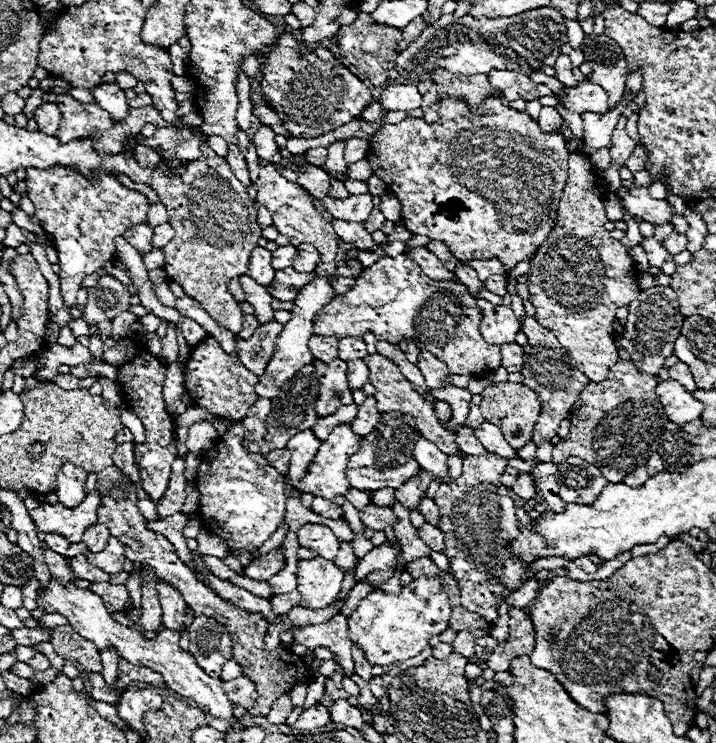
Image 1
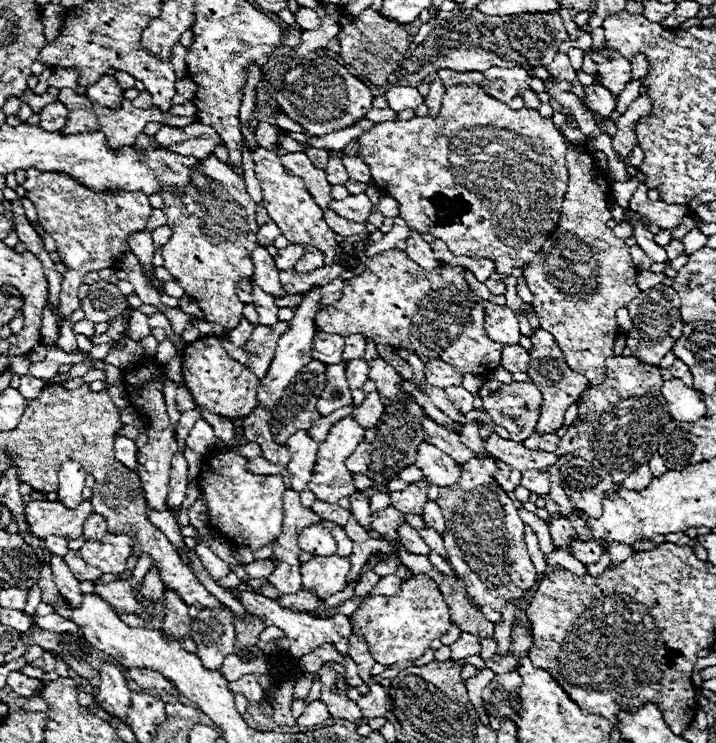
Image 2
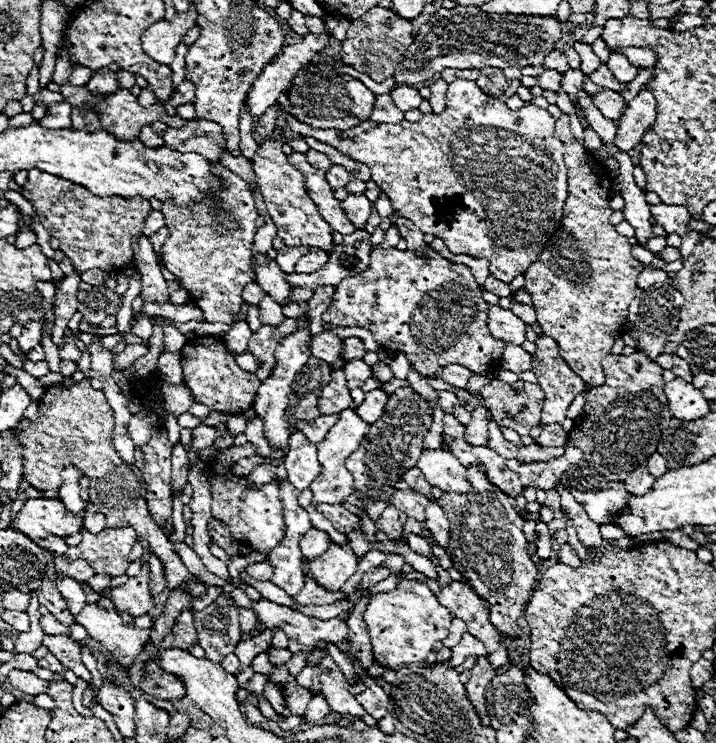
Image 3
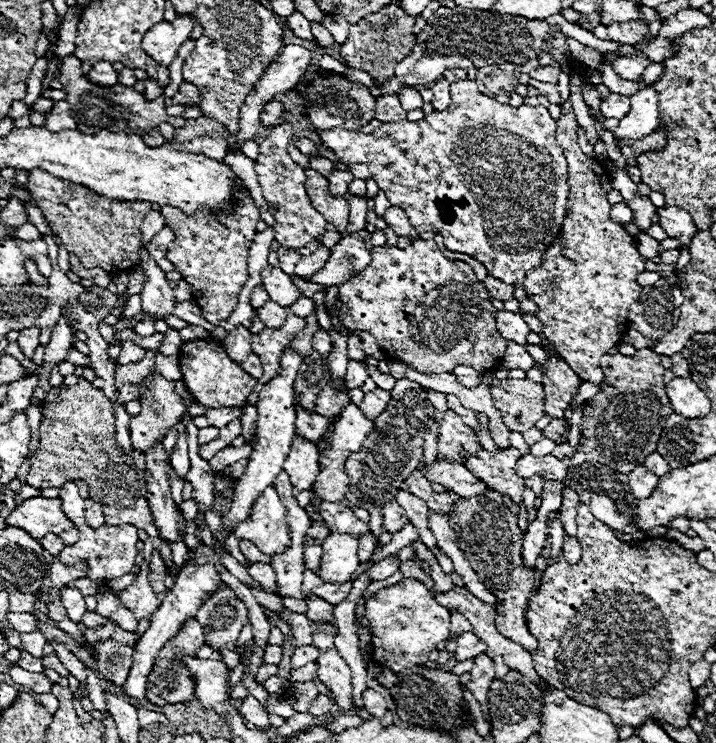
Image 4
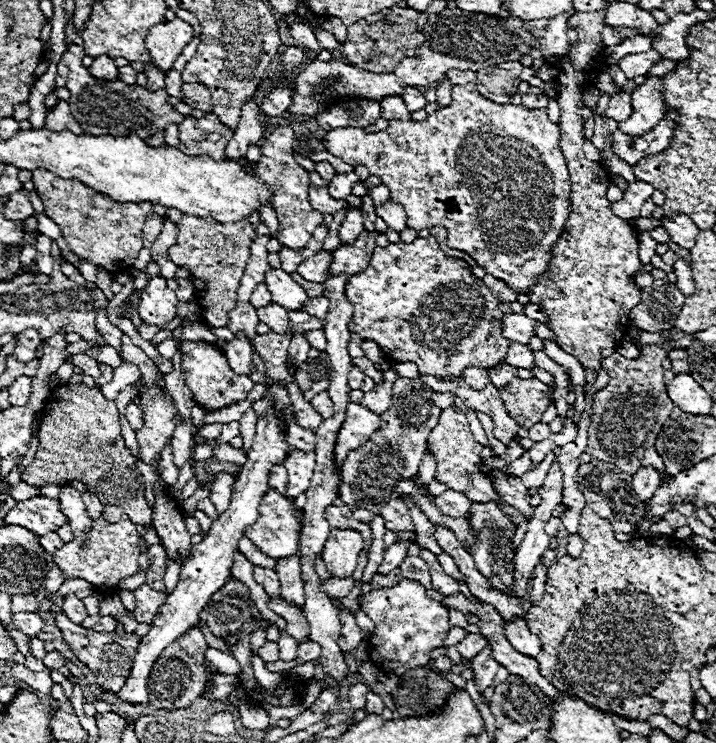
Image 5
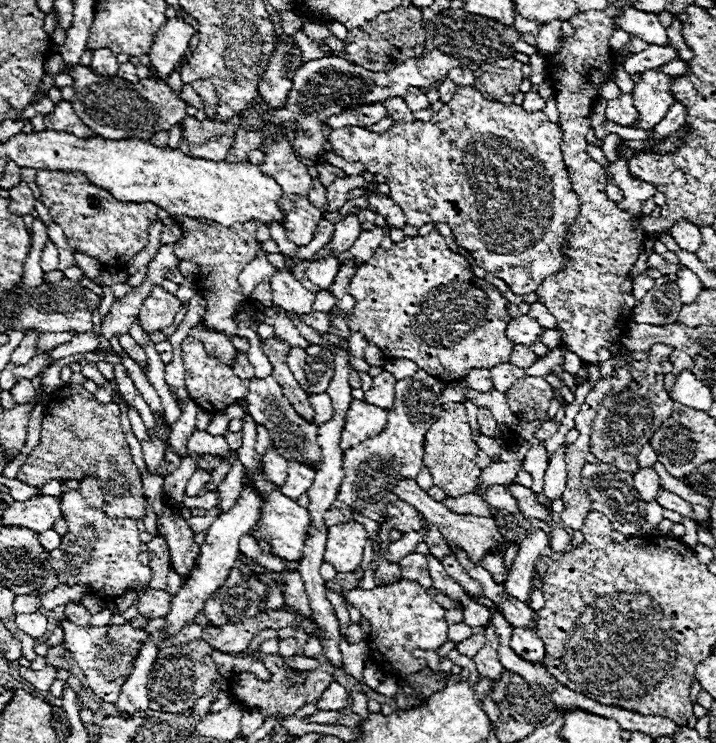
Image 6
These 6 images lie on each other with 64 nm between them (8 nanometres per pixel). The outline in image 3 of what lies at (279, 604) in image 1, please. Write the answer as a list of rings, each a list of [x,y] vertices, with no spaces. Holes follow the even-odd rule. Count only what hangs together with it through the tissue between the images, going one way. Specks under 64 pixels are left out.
[[[308,564],[304,566],[304,574],[306,574],[304,590],[294,598],[298,604],[322,606],[322,604],[334,604],[334,602],[346,598],[346,594],[344,594],[342,590],[324,590],[320,584],[316,584],[316,582],[308,576]]]

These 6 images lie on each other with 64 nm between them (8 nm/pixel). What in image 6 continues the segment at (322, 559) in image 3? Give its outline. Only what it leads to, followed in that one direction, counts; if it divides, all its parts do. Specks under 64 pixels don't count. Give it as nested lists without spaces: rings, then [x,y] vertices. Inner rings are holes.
[[[356,520],[330,526],[324,560],[330,562],[338,572],[352,572],[362,562],[366,540],[368,540],[366,528]]]

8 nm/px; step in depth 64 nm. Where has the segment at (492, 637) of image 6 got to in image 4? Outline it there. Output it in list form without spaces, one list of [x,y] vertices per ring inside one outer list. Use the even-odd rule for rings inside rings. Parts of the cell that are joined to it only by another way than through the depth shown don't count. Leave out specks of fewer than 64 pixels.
[[[484,652],[474,658],[474,668],[472,668],[472,680],[466,684],[466,688],[472,692],[472,696],[480,702],[482,712],[488,714],[488,686],[494,680],[494,660]]]

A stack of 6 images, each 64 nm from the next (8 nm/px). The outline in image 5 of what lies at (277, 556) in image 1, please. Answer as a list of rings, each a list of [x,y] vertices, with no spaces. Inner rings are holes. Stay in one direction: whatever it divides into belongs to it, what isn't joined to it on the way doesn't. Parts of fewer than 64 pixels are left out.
[[[254,566],[254,580],[266,590],[266,594],[270,598],[280,598],[280,582],[278,582],[278,574],[270,568],[260,568]]]

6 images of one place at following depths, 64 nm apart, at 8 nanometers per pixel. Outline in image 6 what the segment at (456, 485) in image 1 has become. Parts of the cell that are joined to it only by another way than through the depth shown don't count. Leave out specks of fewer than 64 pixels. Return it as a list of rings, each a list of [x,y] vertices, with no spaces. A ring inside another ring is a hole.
[[[490,554],[490,556],[486,556],[484,558],[484,562],[482,562],[482,566],[486,568],[486,570],[490,570],[492,572],[492,578],[498,582],[498,584],[504,584],[504,574],[502,574],[502,564],[504,564],[504,556],[502,554]],[[512,628],[512,638],[510,638],[510,648],[526,662],[542,664],[546,648],[544,642],[540,640],[538,634],[526,628]]]

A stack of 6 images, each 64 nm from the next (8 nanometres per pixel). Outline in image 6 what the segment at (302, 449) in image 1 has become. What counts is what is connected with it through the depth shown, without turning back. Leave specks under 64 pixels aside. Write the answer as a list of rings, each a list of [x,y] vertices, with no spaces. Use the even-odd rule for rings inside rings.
[[[288,462],[288,480],[280,488],[280,492],[292,500],[298,500],[302,494],[308,492],[312,482],[314,482],[312,466],[300,462]]]

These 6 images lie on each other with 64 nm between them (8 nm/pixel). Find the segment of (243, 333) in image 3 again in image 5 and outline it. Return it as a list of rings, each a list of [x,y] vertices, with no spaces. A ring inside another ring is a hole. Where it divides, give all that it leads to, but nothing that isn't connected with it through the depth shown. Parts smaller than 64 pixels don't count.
[[[236,334],[236,338],[226,344],[226,358],[232,370],[236,370],[236,374],[248,374],[248,376],[252,374],[250,354],[252,354],[252,348],[244,334]]]

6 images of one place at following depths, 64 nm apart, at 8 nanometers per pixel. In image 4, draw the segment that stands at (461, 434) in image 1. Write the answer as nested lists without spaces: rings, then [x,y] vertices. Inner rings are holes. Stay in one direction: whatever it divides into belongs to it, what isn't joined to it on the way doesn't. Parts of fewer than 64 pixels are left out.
[[[476,412],[476,416],[478,416],[478,420],[480,420],[480,430],[478,430],[478,434],[476,434],[480,446],[482,446],[484,450],[498,450],[496,444],[492,442],[492,438],[490,438],[490,432],[488,432],[488,426],[486,426],[488,416],[486,416],[486,414],[480,414],[480,412]]]

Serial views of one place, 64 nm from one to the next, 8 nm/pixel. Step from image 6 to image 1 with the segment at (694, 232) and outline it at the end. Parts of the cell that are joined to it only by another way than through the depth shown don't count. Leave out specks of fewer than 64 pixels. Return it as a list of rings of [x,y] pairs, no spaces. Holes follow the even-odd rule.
[[[632,188],[630,194],[622,200],[622,206],[636,218],[642,218],[652,224],[670,224],[674,208],[666,200],[654,200],[648,194],[648,188]]]

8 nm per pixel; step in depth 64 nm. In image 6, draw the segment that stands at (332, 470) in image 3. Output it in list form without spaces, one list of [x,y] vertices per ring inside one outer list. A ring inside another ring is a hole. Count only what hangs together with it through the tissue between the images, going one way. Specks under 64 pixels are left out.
[[[352,400],[348,414],[346,414],[346,426],[340,438],[340,448],[348,450],[350,446],[364,442],[364,438],[372,438],[372,434],[380,434],[384,430],[388,418],[388,410],[366,404],[364,400]]]

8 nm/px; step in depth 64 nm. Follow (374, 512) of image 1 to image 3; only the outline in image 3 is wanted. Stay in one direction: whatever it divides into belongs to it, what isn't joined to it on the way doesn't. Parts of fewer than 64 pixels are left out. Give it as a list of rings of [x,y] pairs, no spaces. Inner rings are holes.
[[[388,504],[386,510],[382,512],[382,516],[378,518],[376,528],[378,528],[380,532],[384,532],[390,540],[394,540],[394,538],[398,538],[398,536],[402,534],[402,526],[404,526],[406,520],[408,520],[408,518],[406,518],[404,512],[400,512],[400,510],[396,510],[392,504]]]

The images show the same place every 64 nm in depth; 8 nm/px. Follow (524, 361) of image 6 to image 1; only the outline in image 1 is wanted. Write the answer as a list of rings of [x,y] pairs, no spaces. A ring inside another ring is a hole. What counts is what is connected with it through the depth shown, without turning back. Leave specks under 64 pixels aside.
[[[520,344],[502,346],[502,366],[508,372],[520,372],[524,368],[524,348]]]

